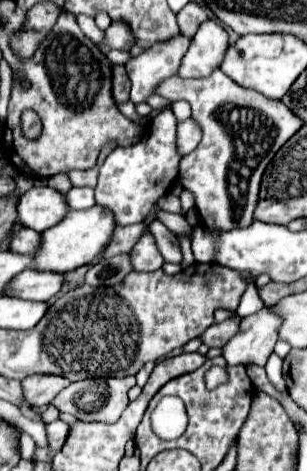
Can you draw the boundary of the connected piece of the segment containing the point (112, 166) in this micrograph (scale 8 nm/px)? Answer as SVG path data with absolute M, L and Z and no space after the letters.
M164 110L150 122L146 134L138 144L120 146L104 160L98 176L96 186L96 204L108 208L114 218L116 226L130 226L142 222L148 214L156 217L174 234L188 234L191 239L193 229L185 217L179 214L167 214L156 206L158 198L172 188L178 178L178 164L180 164L178 144L176 144L176 116L172 110Z

